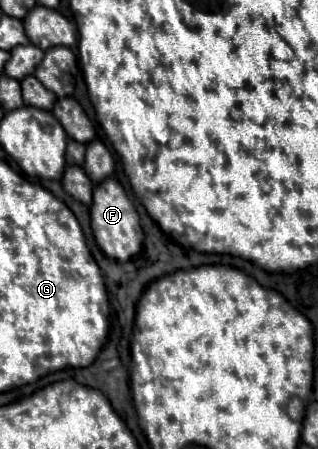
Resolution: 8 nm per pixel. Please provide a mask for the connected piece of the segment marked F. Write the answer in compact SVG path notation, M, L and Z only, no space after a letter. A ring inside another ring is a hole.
M105 179L105 183L99 183L93 191L93 203L91 203L91 227L97 245L103 249L103 253L109 259L125 263L132 259L142 250L145 233L139 225L139 215L125 195L123 187L115 179ZM133 213L135 213L135 223L133 223Z

